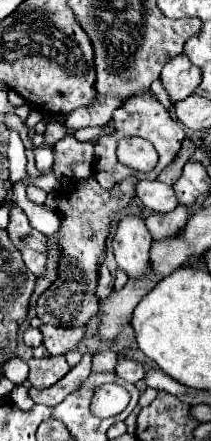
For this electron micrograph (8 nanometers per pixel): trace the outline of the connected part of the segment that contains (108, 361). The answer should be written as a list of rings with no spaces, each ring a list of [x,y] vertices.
[[[100,351],[92,359],[92,371],[94,373],[114,373],[116,367],[116,353],[114,351]]]

